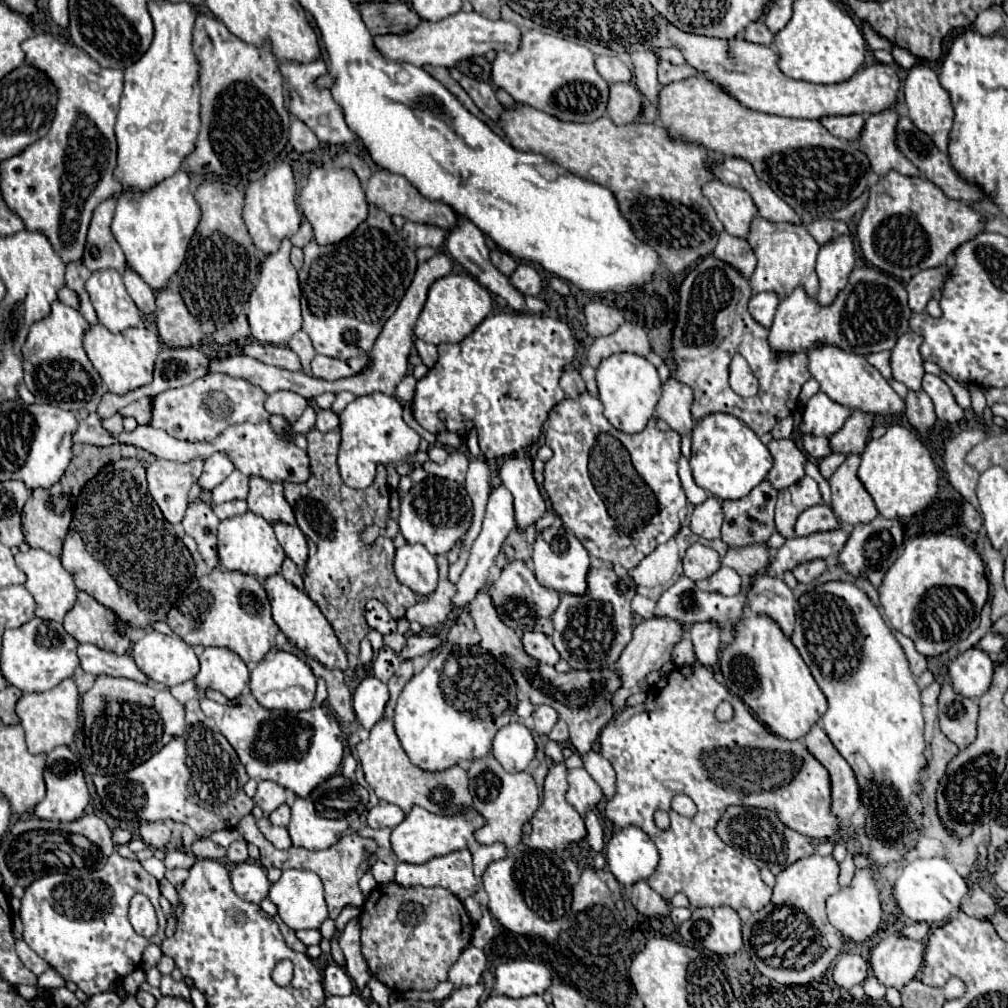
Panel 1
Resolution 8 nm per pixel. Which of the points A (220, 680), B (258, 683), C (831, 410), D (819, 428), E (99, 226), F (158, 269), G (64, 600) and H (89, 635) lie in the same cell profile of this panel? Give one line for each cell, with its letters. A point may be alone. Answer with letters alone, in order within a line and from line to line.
A
B
C D
E
F
G
H

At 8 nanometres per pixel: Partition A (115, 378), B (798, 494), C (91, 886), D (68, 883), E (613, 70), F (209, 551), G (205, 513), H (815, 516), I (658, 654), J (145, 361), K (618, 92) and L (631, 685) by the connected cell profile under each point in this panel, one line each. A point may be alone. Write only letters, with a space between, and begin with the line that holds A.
A J
B
C D
E
F G
H
I L
K

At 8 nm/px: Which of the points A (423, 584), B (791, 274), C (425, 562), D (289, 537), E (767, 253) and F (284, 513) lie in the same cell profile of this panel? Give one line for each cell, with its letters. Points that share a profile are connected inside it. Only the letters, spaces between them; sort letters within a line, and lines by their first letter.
A C
B E
D
F

